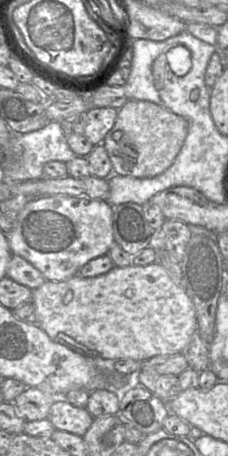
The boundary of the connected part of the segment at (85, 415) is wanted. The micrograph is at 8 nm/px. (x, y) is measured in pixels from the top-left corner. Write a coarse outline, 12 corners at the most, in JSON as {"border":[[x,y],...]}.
{"border":[[57,397],[48,419],[56,430],[83,437],[94,417]]}

